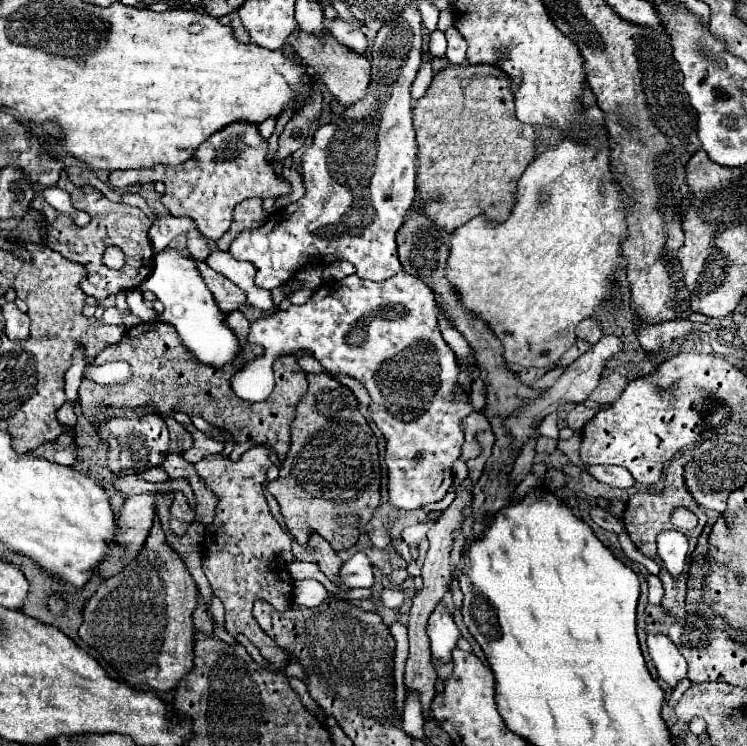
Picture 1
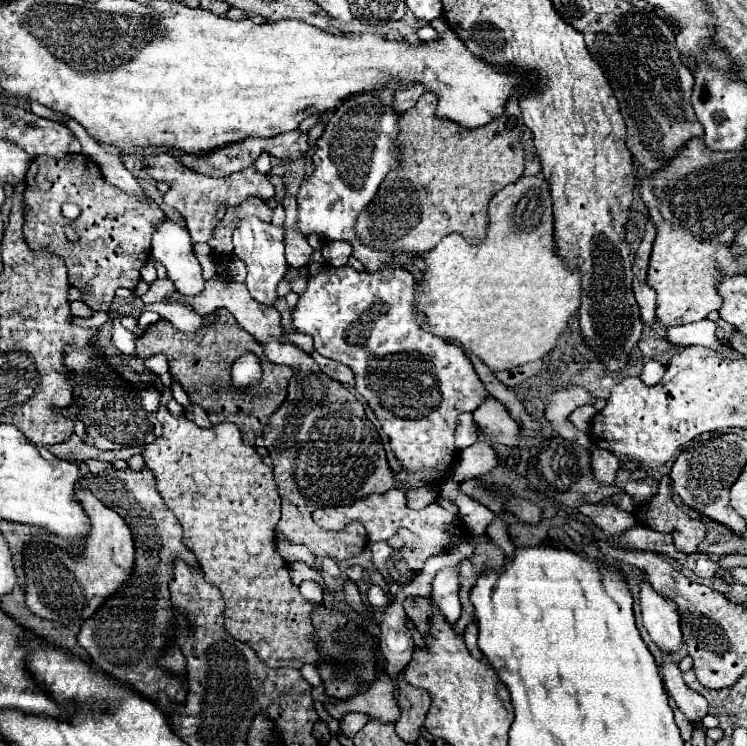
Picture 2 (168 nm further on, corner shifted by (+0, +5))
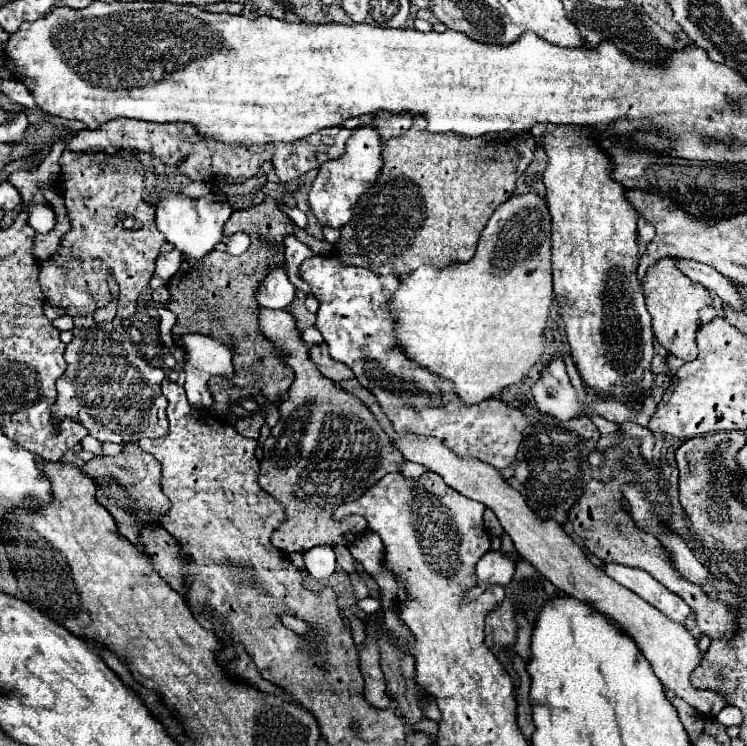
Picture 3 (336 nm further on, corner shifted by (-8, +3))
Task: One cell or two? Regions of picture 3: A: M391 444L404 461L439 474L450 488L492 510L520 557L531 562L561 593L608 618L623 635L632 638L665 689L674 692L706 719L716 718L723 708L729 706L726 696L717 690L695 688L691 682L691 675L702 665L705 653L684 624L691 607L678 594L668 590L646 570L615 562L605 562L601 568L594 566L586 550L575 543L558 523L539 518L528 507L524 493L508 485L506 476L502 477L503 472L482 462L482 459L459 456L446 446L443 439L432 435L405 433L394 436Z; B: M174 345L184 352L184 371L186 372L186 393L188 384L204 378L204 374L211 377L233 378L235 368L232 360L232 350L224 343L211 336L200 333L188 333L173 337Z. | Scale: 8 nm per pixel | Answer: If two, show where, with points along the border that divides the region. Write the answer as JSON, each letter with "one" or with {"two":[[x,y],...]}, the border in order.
{"A":{"two":[[600,569],[621,585],[634,591],[666,616],[683,623]]},"B":"one"}

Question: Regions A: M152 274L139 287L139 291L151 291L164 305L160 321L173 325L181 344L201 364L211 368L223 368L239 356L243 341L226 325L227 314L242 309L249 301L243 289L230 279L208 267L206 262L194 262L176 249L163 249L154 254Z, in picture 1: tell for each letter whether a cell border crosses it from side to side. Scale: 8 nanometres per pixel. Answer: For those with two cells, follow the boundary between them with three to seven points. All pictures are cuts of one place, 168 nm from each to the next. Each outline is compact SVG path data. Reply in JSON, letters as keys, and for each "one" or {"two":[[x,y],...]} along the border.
{"A":{"two":[[196,262],[195,265],[201,279],[210,291],[215,303],[227,313]]}}

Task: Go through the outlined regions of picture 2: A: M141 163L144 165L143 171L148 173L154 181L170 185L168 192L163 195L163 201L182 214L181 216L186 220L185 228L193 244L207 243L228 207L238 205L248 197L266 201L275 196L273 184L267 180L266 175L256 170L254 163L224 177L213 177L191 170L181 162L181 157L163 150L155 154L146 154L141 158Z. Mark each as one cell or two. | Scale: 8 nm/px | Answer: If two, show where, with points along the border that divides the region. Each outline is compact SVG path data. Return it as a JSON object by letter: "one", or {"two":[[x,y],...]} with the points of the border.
{"A":"one"}

